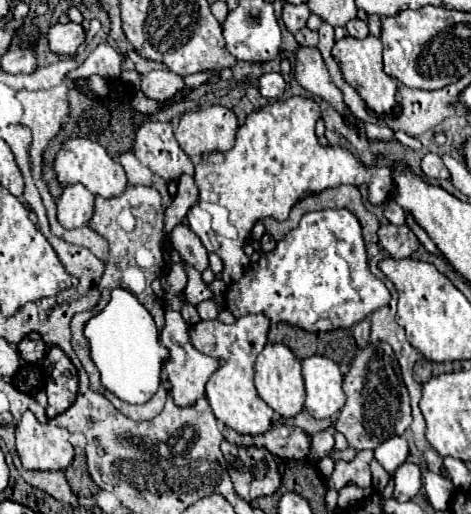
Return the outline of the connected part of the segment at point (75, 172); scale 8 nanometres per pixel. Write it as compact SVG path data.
M72 138L68 142L64 142L62 150L58 152L56 156L56 162L54 162L54 168L56 168L56 174L58 174L58 180L60 184L68 186L68 184L84 184L92 194L96 196L104 196L104 198L112 198L112 196L118 196L126 190L128 186L128 180L126 180L126 172L124 168L108 154L108 150L94 142L94 140L88 140L88 138Z

